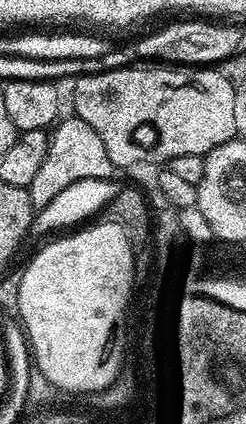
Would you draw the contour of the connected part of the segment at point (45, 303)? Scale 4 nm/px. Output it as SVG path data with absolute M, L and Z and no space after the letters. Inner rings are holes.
M100 221L85 225L75 232L65 233L57 237L60 238L57 242L46 243L29 260L28 267L16 286L16 310L20 313L20 322L28 333L29 344L32 345L30 358L40 358L44 374L48 374L48 378L52 378L52 382L57 382L59 386L72 386L72 390L84 390L84 386L101 386L104 382L104 338L108 338L112 314L116 314L120 307L120 294L124 294L122 282L128 281L129 275L134 271L134 250L128 244L126 232L122 232L118 224Z

